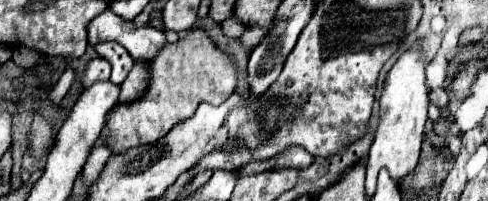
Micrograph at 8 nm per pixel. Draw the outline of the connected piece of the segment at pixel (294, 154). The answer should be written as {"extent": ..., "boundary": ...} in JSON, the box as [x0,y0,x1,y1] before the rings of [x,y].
{"extent":[274,147,314,169],"boundary":[[[288,147],[284,153],[280,153],[276,157],[276,167],[274,169],[282,169],[282,167],[306,169],[312,161],[314,161],[314,157],[304,147]]]}

